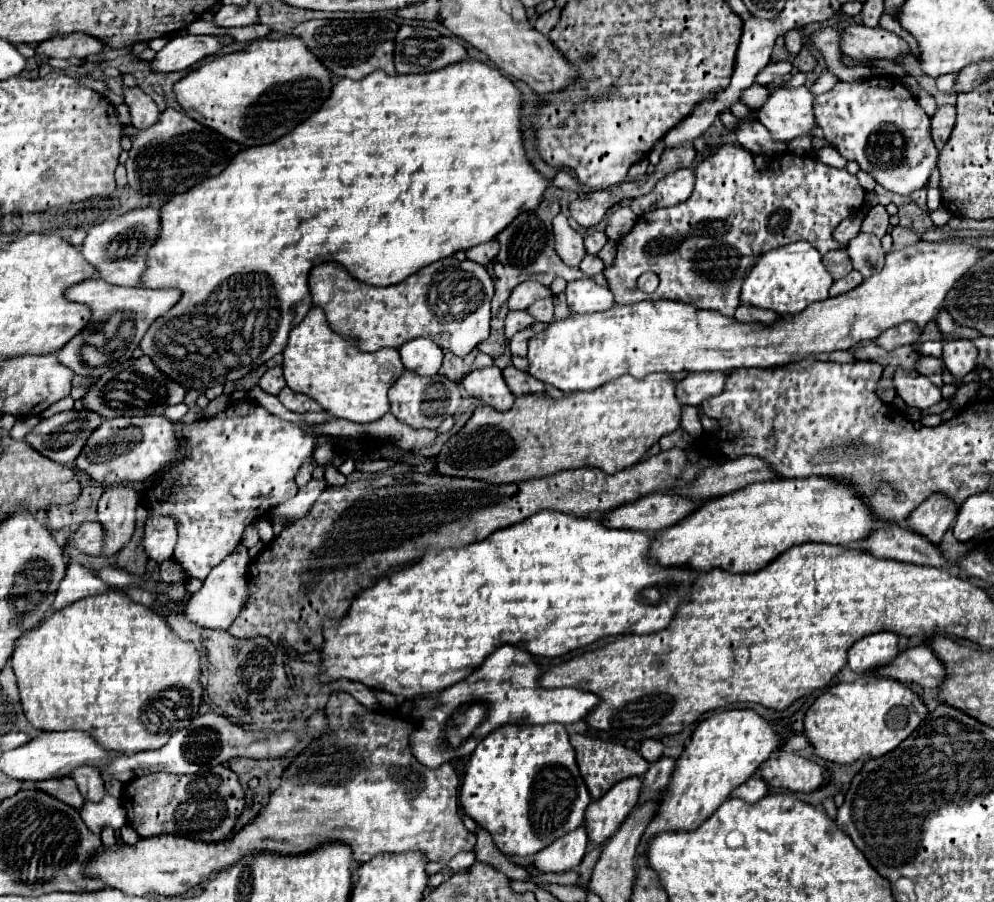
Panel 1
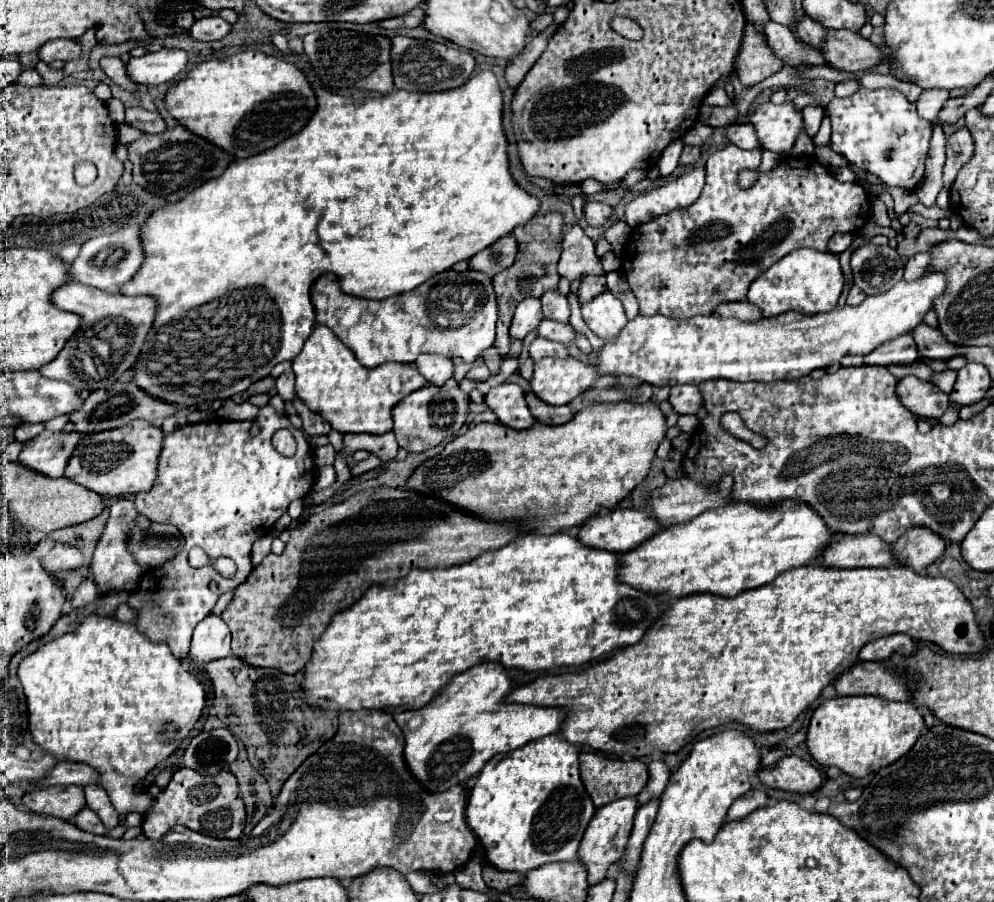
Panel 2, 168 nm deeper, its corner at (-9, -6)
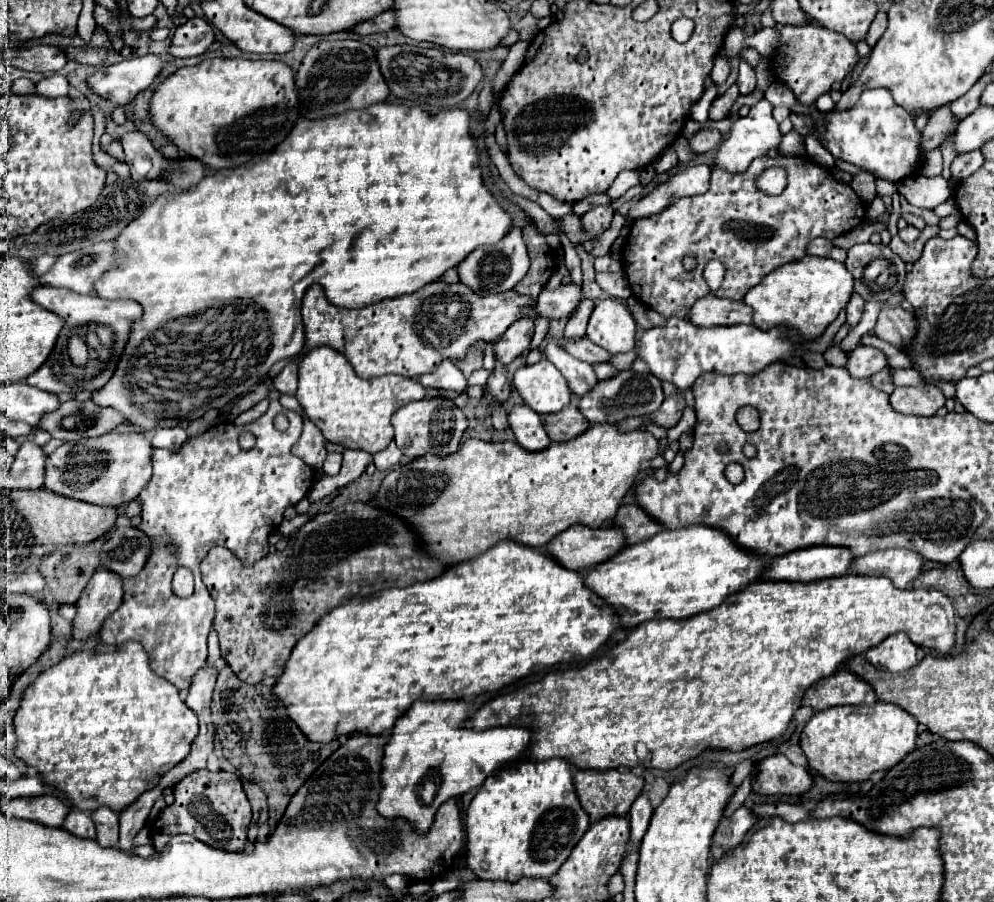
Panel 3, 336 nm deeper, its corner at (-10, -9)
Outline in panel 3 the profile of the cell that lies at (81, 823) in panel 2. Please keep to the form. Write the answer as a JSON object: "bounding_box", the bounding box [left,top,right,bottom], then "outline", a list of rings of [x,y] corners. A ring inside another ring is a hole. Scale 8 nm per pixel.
{"bounding_box":[62,810,96,838],"outline":[[[72,810],[64,824],[62,824],[64,830],[70,830],[70,834],[78,834],[80,838],[96,838],[96,826],[90,818],[88,812],[82,812],[82,810]]]}

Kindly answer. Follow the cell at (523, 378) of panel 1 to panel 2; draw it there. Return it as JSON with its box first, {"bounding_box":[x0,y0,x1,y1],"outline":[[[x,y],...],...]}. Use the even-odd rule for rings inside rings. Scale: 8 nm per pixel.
{"bounding_box":[527,391,575,425],"outline":[[[527,391],[527,405],[529,405],[533,417],[545,425],[563,425],[569,419],[573,419],[573,415],[575,415],[575,411],[569,405],[551,407],[551,405],[543,403],[539,397],[535,397],[531,391]]]}

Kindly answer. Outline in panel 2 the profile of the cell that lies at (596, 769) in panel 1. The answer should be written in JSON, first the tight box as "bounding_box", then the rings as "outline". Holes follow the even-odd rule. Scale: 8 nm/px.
{"bounding_box":[579,753,649,809],"outline":[[[581,753],[579,765],[581,765],[581,779],[585,783],[585,789],[589,791],[589,797],[593,799],[593,805],[597,809],[611,803],[611,801],[617,801],[621,797],[637,795],[649,781],[647,767],[637,759],[621,761],[621,759],[607,759],[601,753]]]}

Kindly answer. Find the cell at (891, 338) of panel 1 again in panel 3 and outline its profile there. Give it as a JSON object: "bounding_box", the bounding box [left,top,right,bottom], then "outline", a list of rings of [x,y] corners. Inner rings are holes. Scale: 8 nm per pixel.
{"bounding_box":[848,346,888,378],"outline":[[[858,346],[848,356],[848,370],[856,378],[868,378],[888,366],[888,358],[882,350],[874,346]]]}

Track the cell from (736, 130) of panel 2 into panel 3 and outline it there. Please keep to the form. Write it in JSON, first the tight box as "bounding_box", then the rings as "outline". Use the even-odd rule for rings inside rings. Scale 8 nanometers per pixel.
{"bounding_box":[690,128,724,154],"outline":[[[702,128],[692,140],[690,140],[690,146],[696,154],[702,154],[702,152],[708,152],[716,146],[720,146],[724,140],[724,136],[716,130],[716,128]]]}

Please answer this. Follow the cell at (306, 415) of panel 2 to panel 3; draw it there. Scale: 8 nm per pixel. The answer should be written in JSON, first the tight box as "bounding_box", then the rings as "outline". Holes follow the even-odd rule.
{"bounding_box":[294,420,326,470],"outline":[[[304,420],[304,430],[300,440],[296,442],[294,450],[296,456],[300,456],[308,466],[314,466],[314,470],[322,470],[322,462],[326,460],[326,438],[322,436],[320,428],[314,426],[314,422]]]}

